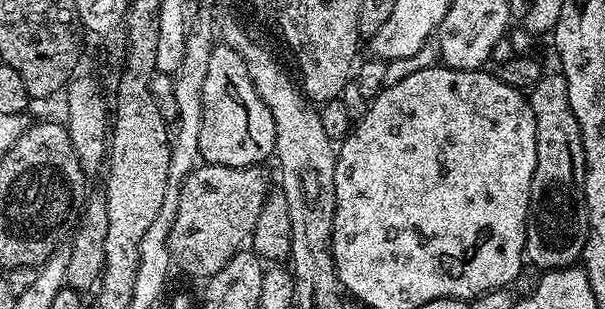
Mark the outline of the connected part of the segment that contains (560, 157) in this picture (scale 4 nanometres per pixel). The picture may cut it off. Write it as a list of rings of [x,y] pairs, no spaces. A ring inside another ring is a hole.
[[[554,72],[554,74],[546,73],[536,82],[533,89],[528,91],[527,97],[531,112],[535,112],[535,144],[537,145],[537,155],[535,156],[535,172],[531,180],[529,215],[525,221],[525,258],[528,261],[533,261],[538,266],[538,271],[541,272],[547,270],[562,270],[565,266],[574,265],[584,255],[585,241],[589,235],[589,209],[585,203],[585,149],[583,148],[583,140],[581,139],[581,129],[579,128],[579,120],[575,120],[575,112],[571,108],[569,89],[567,88],[567,80],[564,74],[560,72]]]

